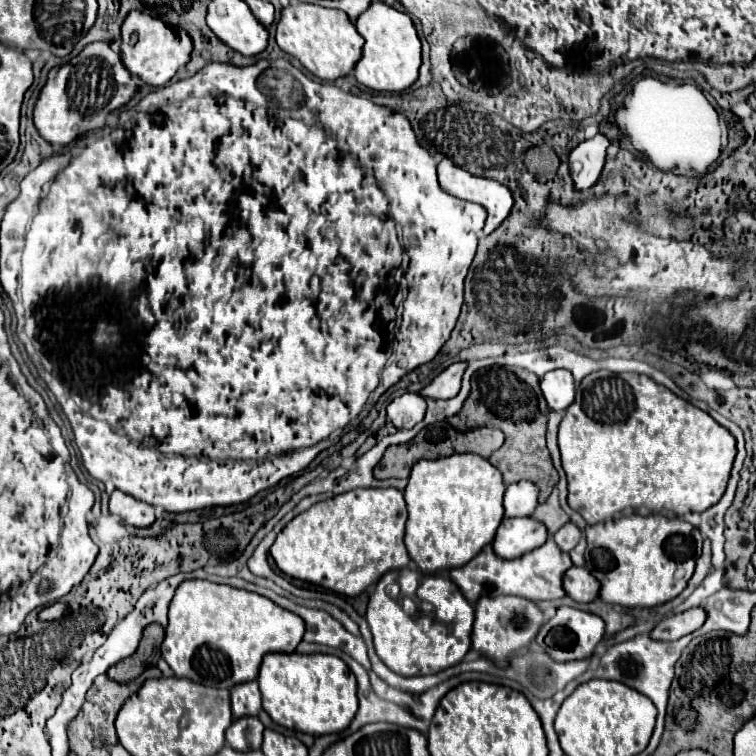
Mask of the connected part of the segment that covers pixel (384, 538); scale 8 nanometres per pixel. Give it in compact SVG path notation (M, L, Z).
M359 488L317 502L295 516L279 532L271 546L271 556L283 574L355 598L383 574L407 568L409 554L403 544L405 522L407 508L401 490Z

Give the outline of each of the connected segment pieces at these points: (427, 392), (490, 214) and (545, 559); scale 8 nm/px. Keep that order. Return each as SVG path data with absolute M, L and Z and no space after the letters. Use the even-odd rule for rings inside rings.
M467 362L451 364L439 376L435 376L433 382L429 386L425 386L419 394L423 398L433 398L433 400L447 400L447 398L457 396L461 390L461 376L463 376L465 368L467 368Z
M443 158L437 164L437 174L439 174L439 184L445 192L461 200L477 202L487 210L487 220L483 228L485 234L491 234L509 216L513 206L513 196L507 186L489 178L473 176L463 168L455 166L453 162L449 162L449 158Z
M549 538L543 546L531 550L519 558L513 558L513 560L503 560L495 554L493 546L485 546L485 550L481 550L481 554L477 554L477 558L473 558L471 562L467 562L461 568L453 568L449 572L449 576L471 604L475 604L485 594L487 596L511 594L511 596L523 596L527 600L539 602L539 600L555 600L555 598L565 596L561 580L563 580L565 570L569 570L571 566L573 566L573 562L571 562L569 554L559 550L557 544Z

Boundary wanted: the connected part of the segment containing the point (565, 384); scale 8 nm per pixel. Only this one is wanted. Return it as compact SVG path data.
M567 370L547 372L541 380L541 390L549 408L555 412L563 412L575 398L573 376Z

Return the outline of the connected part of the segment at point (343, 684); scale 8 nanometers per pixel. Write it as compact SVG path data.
M271 652L263 658L257 682L265 712L289 730L311 736L337 734L347 730L357 714L357 680L337 656Z

